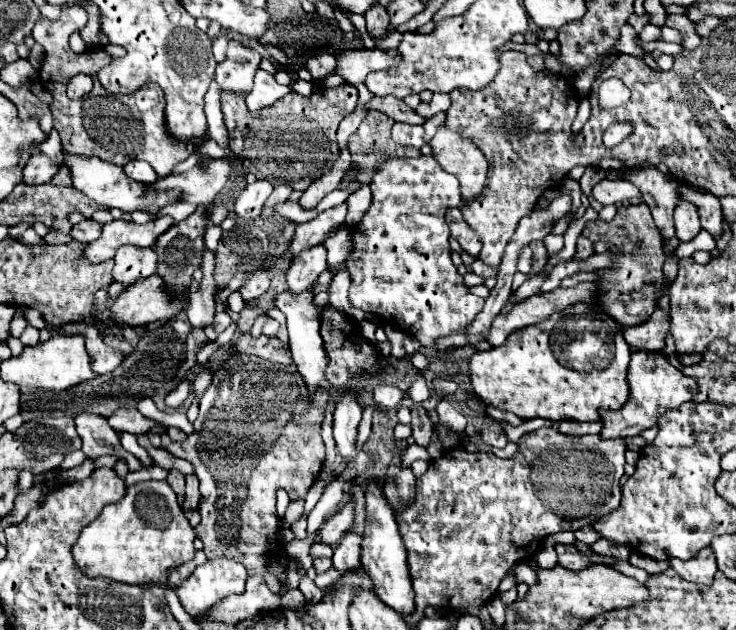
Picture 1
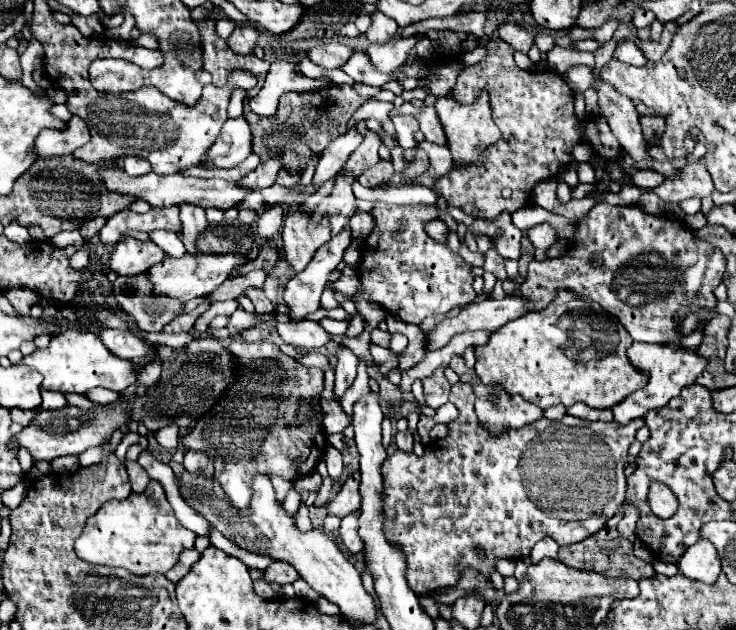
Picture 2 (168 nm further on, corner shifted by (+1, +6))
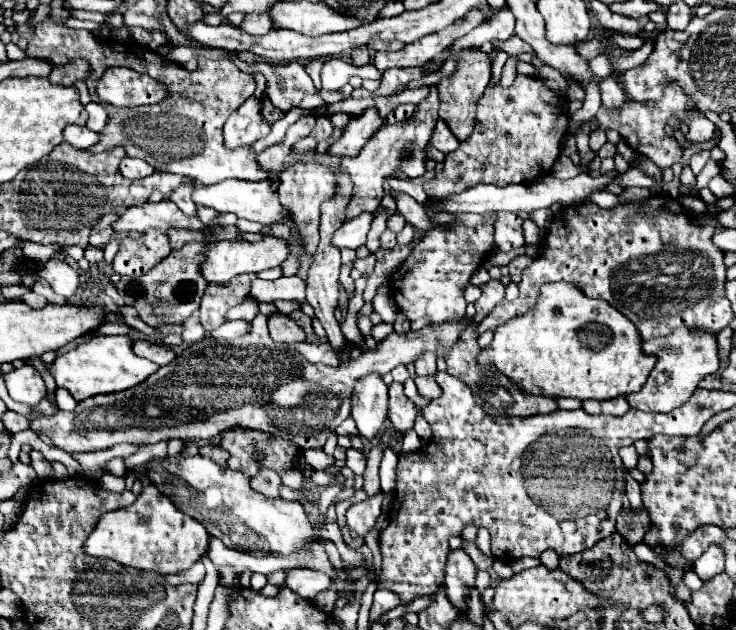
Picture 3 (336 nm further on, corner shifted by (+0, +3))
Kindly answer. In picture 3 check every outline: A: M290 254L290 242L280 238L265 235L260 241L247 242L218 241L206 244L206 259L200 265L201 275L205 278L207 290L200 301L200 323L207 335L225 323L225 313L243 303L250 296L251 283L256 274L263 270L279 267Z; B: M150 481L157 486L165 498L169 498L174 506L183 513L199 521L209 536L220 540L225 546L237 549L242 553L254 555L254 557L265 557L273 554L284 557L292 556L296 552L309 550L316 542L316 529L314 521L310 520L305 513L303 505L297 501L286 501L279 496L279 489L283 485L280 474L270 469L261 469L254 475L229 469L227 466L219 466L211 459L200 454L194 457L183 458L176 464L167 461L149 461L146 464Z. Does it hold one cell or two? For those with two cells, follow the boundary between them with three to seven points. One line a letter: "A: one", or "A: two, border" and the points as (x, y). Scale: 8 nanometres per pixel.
A: two, border (255, 274), (238, 274), (227, 282), (208, 285)
B: two, border (251, 475), (249, 485), (253, 489), (269, 497), (278, 496)

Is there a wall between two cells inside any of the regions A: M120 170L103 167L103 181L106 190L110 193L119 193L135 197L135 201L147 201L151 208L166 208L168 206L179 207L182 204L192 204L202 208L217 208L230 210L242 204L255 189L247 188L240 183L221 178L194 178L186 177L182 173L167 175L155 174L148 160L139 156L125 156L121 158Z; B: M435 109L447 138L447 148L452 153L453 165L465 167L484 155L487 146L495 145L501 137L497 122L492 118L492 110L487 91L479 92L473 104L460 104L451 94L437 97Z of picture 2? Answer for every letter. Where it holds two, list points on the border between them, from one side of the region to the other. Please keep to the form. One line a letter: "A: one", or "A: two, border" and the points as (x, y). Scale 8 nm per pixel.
A: two, border (122, 169), (132, 176), (142, 175), (151, 171)
B: one

